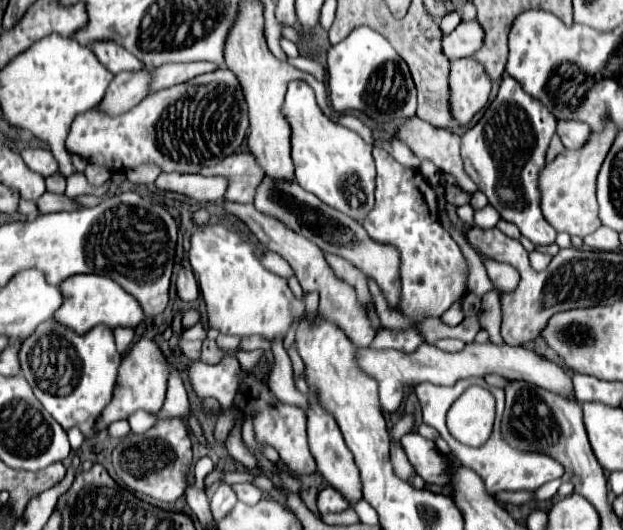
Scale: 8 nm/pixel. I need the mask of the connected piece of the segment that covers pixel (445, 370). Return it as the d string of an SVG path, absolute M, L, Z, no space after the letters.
M429 343L421 345L415 353L409 353L409 355L399 353L395 349L357 349L357 365L363 369L363 373L367 373L369 377L373 377L377 381L381 411L387 411L387 413L397 411L401 405L401 399L405 397L405 389L415 389L419 383L451 387L457 383L457 379L465 379L471 375L485 377L487 373L495 373L495 375L509 377L515 381L529 381L543 389L573 397L571 377L567 373L563 373L561 367L557 367L551 361L539 359L539 355L535 355L533 351L529 351L525 347L513 347L507 343L501 343L501 345L473 343L473 345L465 345L465 349L459 353L439 351L437 347L433 347Z

